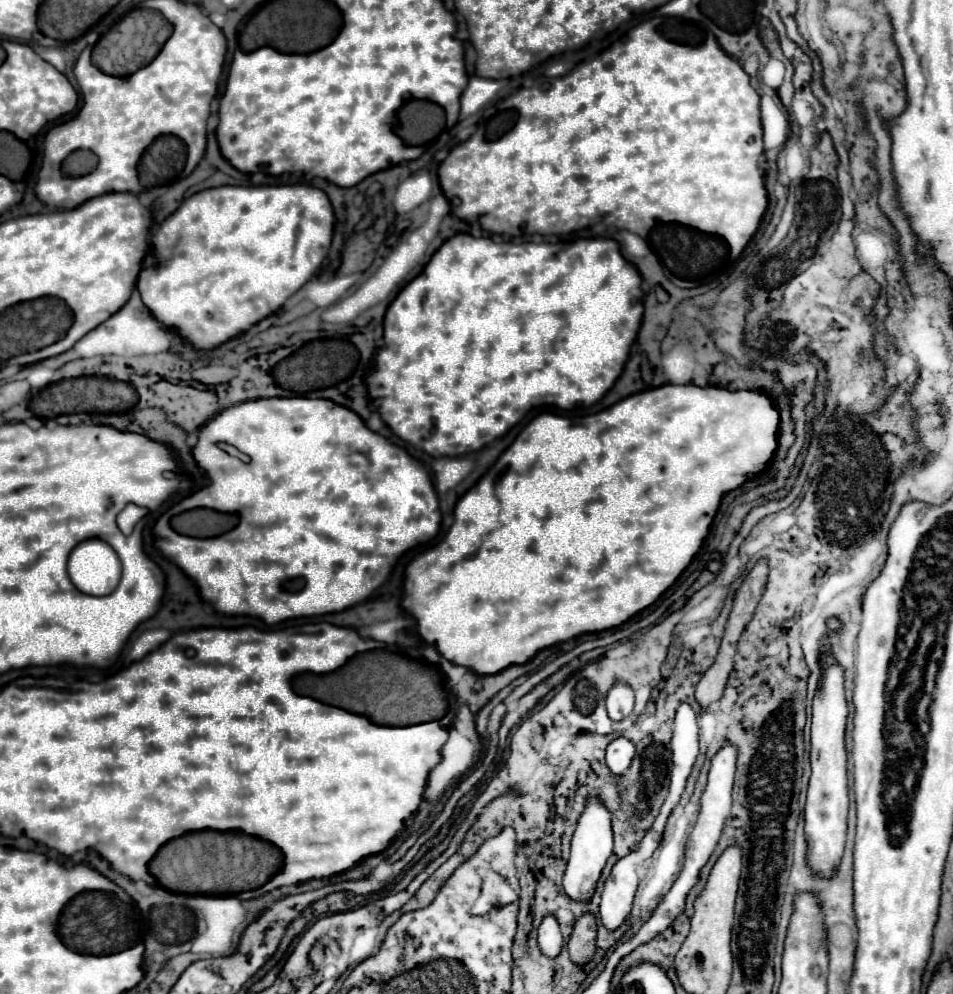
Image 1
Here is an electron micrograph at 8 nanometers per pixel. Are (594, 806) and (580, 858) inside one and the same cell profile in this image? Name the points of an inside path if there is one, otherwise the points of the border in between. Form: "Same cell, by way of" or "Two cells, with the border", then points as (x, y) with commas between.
Same cell, by way of (593, 832)

